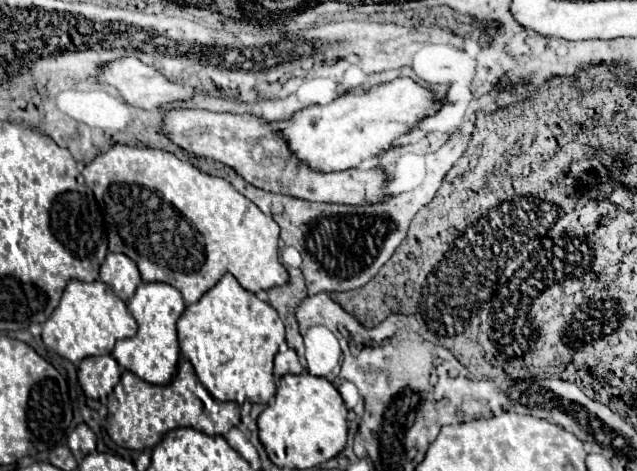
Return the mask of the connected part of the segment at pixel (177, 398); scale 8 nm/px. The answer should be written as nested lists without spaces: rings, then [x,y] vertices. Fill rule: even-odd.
[[[179,360],[177,376],[167,386],[153,386],[141,382],[133,372],[123,372],[121,381],[108,396],[107,432],[115,444],[131,450],[147,450],[157,446],[161,438],[173,428],[195,428],[209,436],[227,434],[239,420],[239,404],[215,400],[195,376],[189,360]]]

